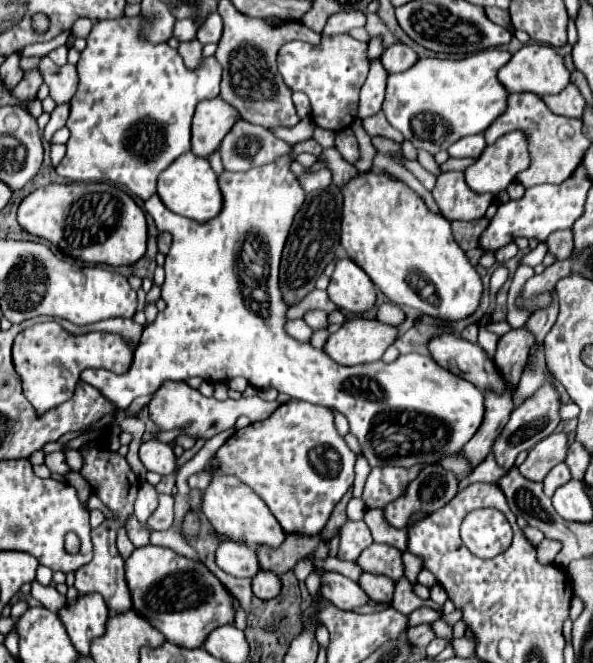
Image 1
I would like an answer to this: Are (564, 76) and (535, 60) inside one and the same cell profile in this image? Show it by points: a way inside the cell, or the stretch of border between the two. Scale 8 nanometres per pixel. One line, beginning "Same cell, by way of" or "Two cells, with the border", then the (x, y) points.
Same cell, by way of (549, 72)

